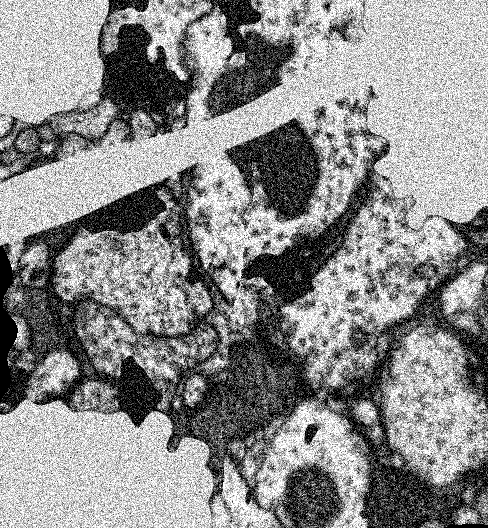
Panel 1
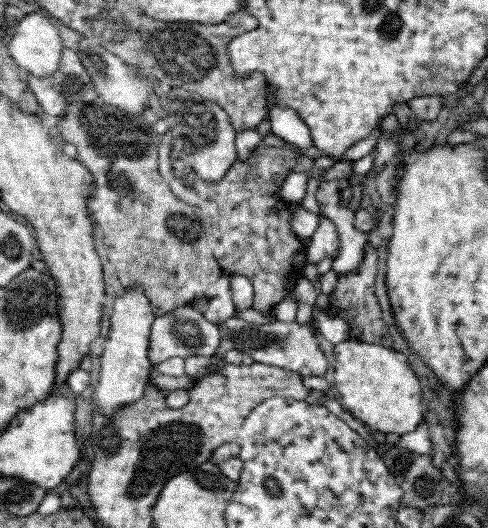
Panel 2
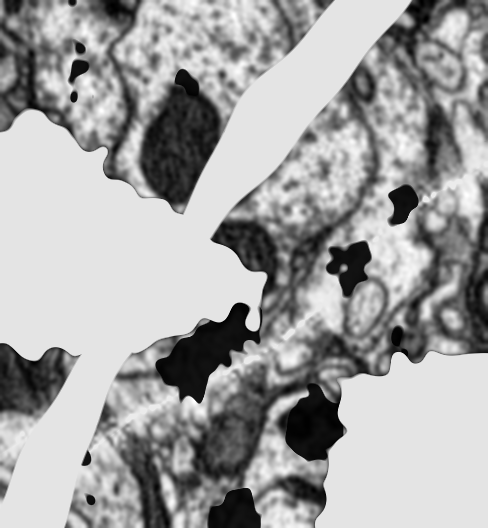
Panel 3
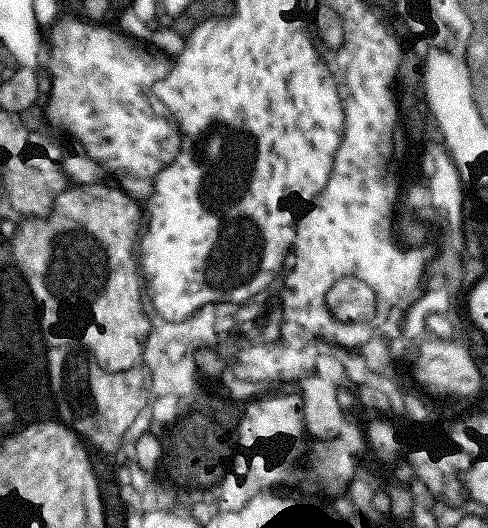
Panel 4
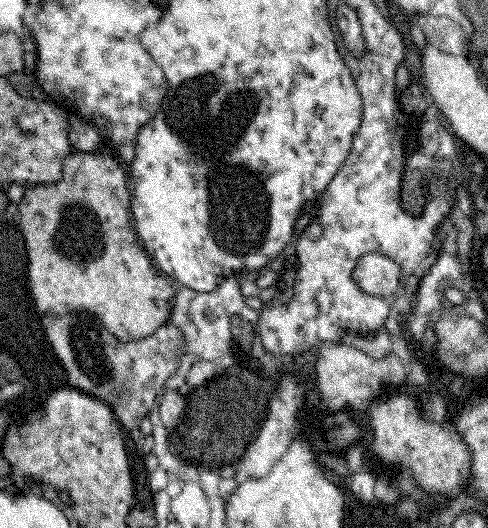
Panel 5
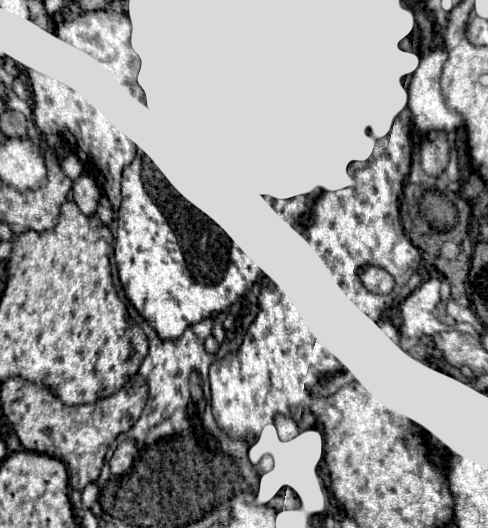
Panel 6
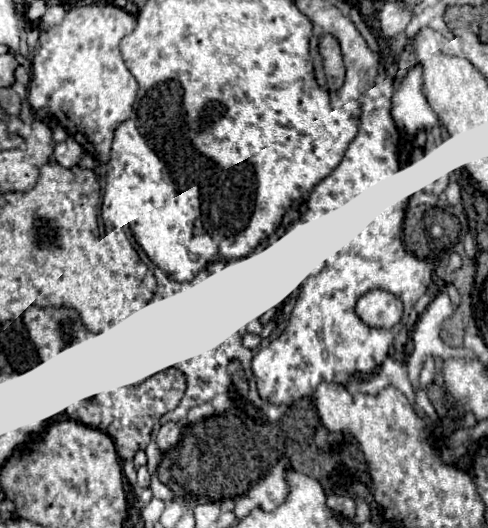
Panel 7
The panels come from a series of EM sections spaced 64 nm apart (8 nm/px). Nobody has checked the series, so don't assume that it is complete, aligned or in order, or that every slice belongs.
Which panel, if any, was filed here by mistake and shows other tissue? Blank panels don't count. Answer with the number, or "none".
2

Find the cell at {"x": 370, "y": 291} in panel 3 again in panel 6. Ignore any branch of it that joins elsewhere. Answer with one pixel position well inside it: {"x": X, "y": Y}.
{"x": 377, "y": 280}

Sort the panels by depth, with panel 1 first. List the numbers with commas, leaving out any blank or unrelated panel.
1, 6, 7, 5, 4, 3

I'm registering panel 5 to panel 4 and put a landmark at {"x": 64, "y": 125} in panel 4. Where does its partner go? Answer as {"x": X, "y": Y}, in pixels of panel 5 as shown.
{"x": 59, "y": 89}

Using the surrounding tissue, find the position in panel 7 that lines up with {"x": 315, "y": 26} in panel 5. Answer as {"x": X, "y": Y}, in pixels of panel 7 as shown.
{"x": 293, "y": 54}

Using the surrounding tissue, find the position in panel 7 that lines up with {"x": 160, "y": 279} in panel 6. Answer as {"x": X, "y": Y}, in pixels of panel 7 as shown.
{"x": 173, "y": 223}

